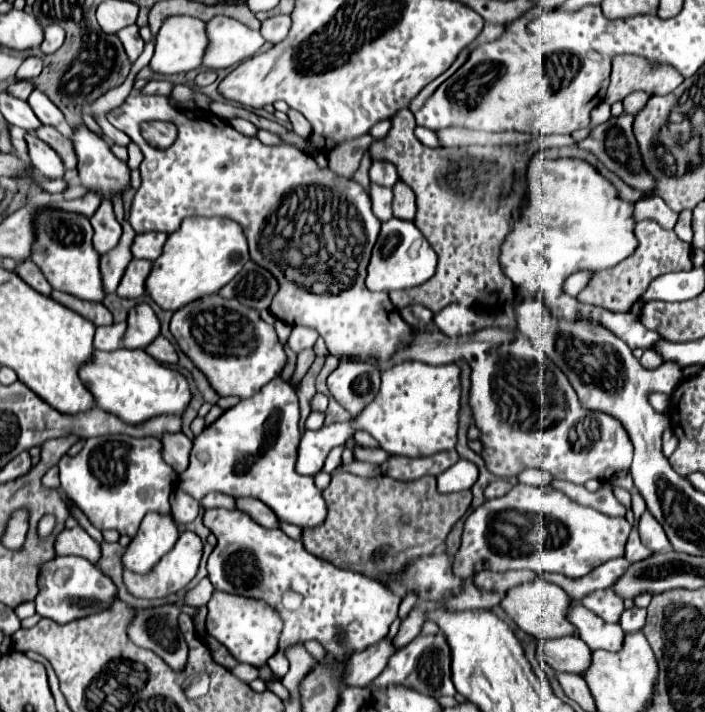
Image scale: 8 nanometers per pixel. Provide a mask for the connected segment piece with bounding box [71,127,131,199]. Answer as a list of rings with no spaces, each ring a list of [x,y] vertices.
[[[79,127],[71,139],[79,159],[79,179],[87,191],[97,191],[103,199],[111,199],[115,193],[125,193],[131,187],[127,163],[117,159],[101,137]]]

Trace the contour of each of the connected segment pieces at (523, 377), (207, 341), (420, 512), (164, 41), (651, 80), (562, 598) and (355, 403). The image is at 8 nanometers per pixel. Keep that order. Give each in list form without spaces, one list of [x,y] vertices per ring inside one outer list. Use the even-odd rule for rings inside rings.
[[[515,337],[509,345],[497,345],[495,351],[487,353],[483,359],[471,359],[471,363],[469,405],[475,425],[481,432],[480,441],[484,447],[481,457],[493,475],[513,477],[527,467],[537,467],[547,471],[553,479],[583,485],[587,479],[607,481],[615,471],[631,467],[633,443],[629,441],[625,427],[607,413],[583,409],[565,373],[525,337]]]
[[[207,295],[185,305],[171,317],[171,335],[179,349],[207,377],[219,397],[253,397],[265,383],[279,377],[287,363],[285,349],[273,329],[259,317],[259,311],[243,307],[237,299]]]
[[[333,473],[329,487],[323,491],[327,517],[317,527],[303,527],[301,541],[313,555],[331,561],[341,569],[351,569],[371,579],[403,571],[411,559],[431,555],[451,527],[471,505],[471,491],[443,495],[437,491],[435,477],[415,481],[397,481],[387,475],[359,477],[353,473]],[[415,547],[417,551],[405,551]]]
[[[171,15],[163,21],[163,27],[155,35],[155,55],[151,59],[151,69],[157,73],[173,75],[173,73],[187,73],[191,69],[197,69],[203,59],[203,51],[207,49],[207,35],[205,35],[205,23],[195,17],[185,15]]]
[[[615,57],[611,71],[611,85],[604,101],[612,105],[623,101],[627,93],[645,91],[647,95],[666,95],[683,83],[683,75],[675,67],[651,63],[643,57]]]
[[[537,577],[529,583],[521,583],[519,587],[511,587],[499,605],[517,623],[519,629],[545,641],[545,639],[563,637],[563,635],[575,635],[575,629],[567,623],[567,617],[565,617],[569,603],[571,603],[571,597],[565,591],[561,591],[559,585]]]
[[[341,363],[329,377],[327,387],[333,399],[349,413],[357,415],[379,391],[381,371],[367,363]]]

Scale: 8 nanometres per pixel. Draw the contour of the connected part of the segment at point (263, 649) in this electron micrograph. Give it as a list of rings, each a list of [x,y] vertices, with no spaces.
[[[213,591],[209,603],[207,603],[209,615],[207,615],[207,633],[213,635],[221,645],[227,647],[227,651],[239,661],[249,663],[253,667],[263,667],[271,655],[277,653],[279,635],[283,629],[281,615],[267,603],[257,599],[247,599],[223,591]]]

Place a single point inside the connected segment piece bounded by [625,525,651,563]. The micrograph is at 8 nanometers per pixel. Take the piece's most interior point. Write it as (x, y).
(634, 551)

